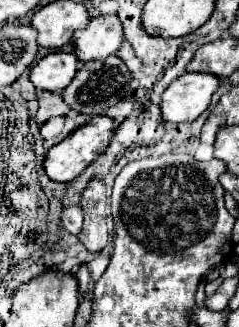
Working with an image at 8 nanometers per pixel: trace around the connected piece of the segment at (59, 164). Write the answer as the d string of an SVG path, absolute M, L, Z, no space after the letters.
M93 116L91 122L87 122L85 126L77 128L63 142L59 142L59 144L55 144L55 146L51 146L47 150L45 160L43 160L45 174L55 182L71 182L71 180L75 180L93 160L99 158L101 152L105 152L105 148L109 146L113 134L115 134L115 130L113 130L113 120L111 118Z

